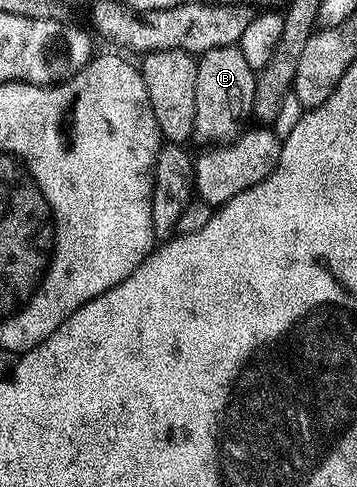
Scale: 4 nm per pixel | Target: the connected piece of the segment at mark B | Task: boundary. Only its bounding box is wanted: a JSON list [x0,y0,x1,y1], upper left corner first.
[193,46,256,146]

